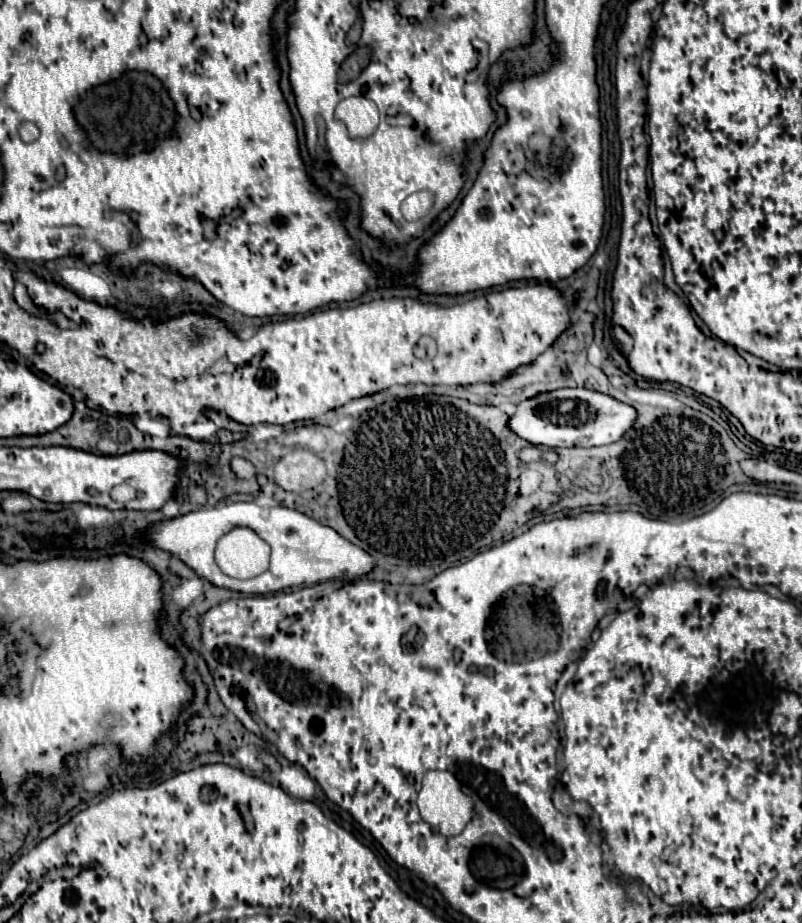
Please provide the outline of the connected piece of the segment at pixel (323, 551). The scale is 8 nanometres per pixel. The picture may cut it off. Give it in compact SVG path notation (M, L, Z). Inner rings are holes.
M255 502L219 504L213 508L201 508L171 520L163 520L157 526L153 526L149 532L145 532L143 538L149 546L179 556L191 570L195 570L201 578L209 580L211 584L237 590L243 594L273 594L291 586L309 586L333 578L365 576L375 566L375 558L371 558L371 554L347 542L333 528L323 526L313 518L285 506L261 508ZM237 526L253 528L271 546L271 564L263 572L263 576L255 576L249 580L235 580L225 576L215 564L213 552L217 540Z

